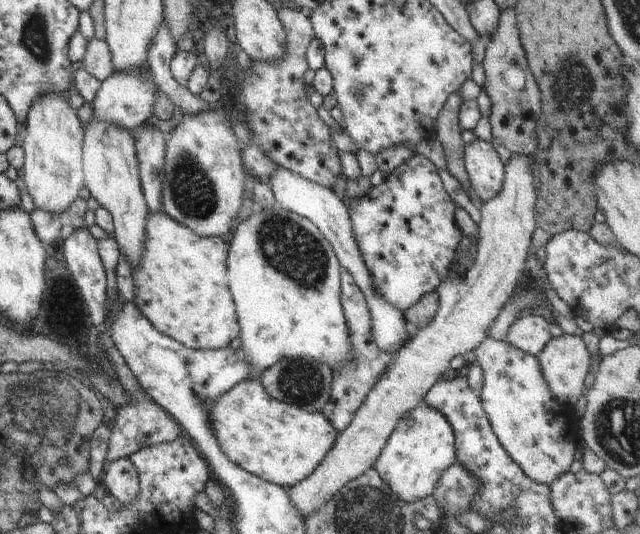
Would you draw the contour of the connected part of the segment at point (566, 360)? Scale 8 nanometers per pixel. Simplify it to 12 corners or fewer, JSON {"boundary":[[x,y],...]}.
{"boundary":[[581,335],[552,337],[536,357],[572,408],[593,366]]}

